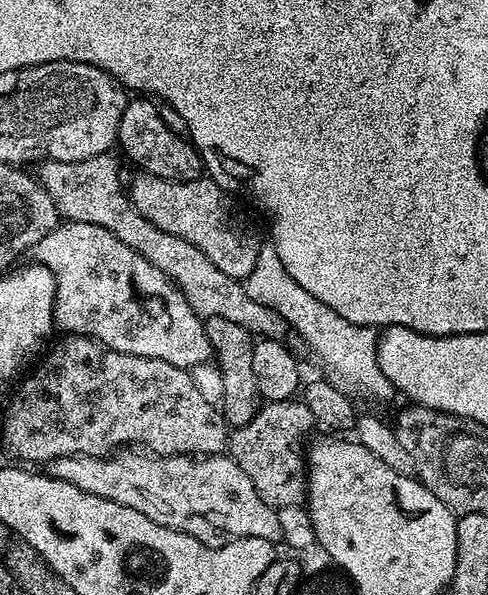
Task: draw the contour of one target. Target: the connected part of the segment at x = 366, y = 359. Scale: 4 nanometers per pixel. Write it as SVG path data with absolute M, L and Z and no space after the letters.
M271 242L263 243L260 247L257 263L253 272L244 280L247 295L255 303L262 304L280 316L291 326L293 333L300 336L309 350L318 357L319 362L326 370L329 381L335 383L342 390L355 394L360 392L380 400L395 397L395 390L386 376L381 374L377 362L377 344L379 333L372 326L352 324L343 319L318 300L311 296L287 272L286 266L278 257L277 248Z

